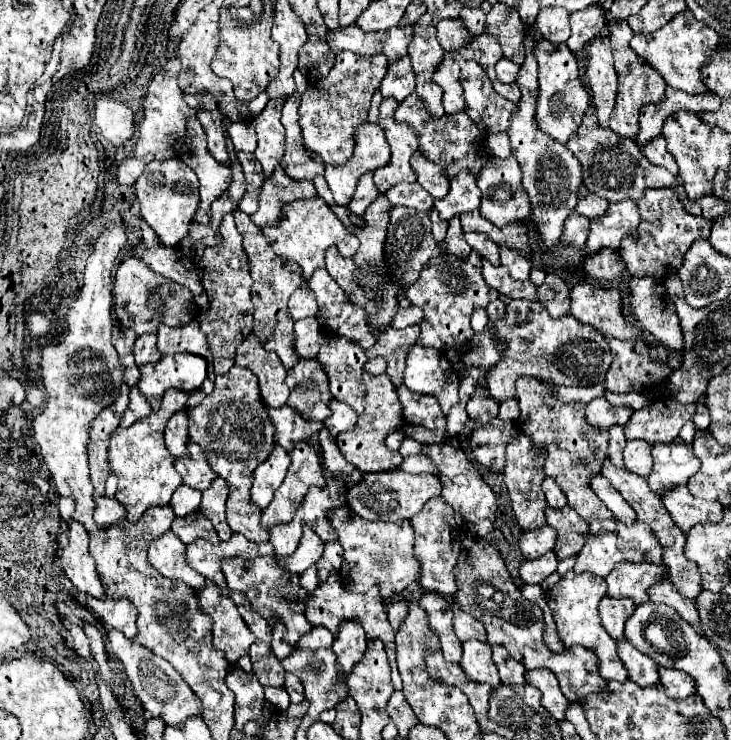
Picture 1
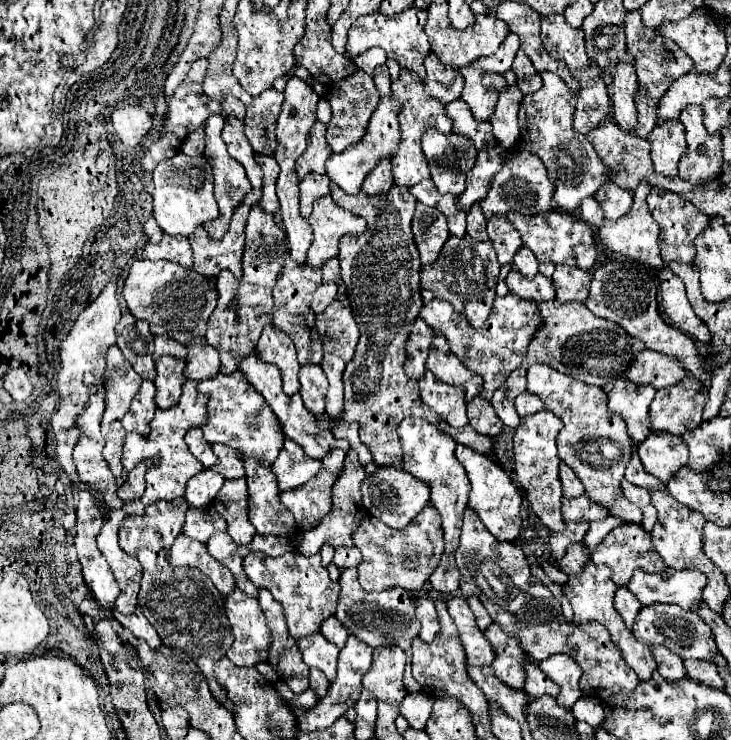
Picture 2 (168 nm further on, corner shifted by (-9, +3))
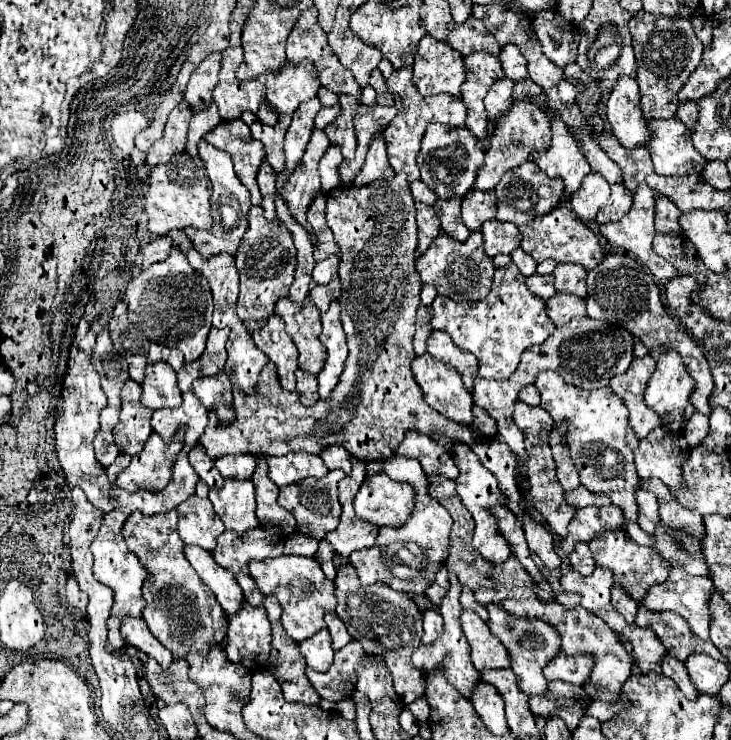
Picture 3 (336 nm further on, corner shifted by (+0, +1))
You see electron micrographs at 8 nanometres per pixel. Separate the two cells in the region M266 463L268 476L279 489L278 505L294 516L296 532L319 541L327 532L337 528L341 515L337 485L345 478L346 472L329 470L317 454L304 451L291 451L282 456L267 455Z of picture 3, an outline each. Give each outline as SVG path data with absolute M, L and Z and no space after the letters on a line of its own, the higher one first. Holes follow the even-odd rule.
M291 451L282 456L266 457L267 471L270 480L279 488L298 484L306 478L322 478L329 469L317 454L304 451Z
M333 469L329 470L326 476L322 478L310 477L299 481L298 484L290 484L285 488L279 488L278 505L294 516L297 525L296 532L319 541L323 540L323 536L327 532L337 528L341 515L337 485L346 475L346 472L342 469Z

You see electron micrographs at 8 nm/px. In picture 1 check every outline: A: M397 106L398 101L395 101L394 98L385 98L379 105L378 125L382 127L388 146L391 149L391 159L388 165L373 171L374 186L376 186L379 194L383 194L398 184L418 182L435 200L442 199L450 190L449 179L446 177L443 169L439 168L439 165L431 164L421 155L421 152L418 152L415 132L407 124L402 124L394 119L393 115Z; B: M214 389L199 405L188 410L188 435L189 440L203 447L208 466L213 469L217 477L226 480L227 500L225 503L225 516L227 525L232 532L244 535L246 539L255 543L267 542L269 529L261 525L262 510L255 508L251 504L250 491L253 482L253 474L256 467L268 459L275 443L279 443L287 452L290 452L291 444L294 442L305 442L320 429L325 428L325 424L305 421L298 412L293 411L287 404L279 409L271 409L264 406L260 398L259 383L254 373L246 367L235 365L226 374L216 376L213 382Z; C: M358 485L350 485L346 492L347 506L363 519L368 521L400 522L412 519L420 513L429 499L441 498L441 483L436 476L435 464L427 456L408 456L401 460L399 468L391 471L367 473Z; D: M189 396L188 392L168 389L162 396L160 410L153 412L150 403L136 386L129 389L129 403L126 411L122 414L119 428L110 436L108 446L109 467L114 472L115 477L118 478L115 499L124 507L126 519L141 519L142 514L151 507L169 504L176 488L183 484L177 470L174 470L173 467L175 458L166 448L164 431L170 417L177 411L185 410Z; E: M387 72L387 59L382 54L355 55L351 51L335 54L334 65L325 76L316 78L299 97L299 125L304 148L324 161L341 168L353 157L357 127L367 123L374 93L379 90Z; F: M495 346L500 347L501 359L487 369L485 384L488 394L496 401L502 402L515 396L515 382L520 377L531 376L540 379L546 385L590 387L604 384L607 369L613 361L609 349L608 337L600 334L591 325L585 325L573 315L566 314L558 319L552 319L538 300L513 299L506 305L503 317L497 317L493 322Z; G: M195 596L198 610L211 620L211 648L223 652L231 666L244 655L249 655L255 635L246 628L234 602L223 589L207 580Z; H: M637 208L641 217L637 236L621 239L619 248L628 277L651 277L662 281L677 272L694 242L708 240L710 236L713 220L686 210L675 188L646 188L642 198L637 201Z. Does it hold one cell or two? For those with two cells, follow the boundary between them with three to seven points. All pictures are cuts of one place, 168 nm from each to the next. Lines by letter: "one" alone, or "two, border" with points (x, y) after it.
A: two, border (416, 149), (410, 157), (410, 165), (417, 181)
B: two, border (267, 408), (267, 415), (274, 427), (273, 439), (275, 442)
C: two, border (399, 468), (417, 473), (435, 474)
D: two, border (153, 412), (150, 412), (145, 417), (138, 418), (128, 426), (119, 428)
E: one
F: one
G: one
H: one

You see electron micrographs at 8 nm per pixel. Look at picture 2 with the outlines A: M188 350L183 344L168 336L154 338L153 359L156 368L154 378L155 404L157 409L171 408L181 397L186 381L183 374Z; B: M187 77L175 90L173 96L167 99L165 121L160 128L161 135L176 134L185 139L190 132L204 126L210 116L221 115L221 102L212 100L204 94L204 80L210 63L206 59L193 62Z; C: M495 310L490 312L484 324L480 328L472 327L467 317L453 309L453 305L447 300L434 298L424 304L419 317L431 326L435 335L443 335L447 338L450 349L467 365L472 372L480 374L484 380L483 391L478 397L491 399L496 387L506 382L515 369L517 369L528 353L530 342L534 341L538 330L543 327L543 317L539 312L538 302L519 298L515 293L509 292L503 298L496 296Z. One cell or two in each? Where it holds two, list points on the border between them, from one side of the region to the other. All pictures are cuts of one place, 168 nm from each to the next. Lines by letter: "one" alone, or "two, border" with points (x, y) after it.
A: two, border (154, 361), (162, 355), (173, 355), (185, 361)
B: one
C: one

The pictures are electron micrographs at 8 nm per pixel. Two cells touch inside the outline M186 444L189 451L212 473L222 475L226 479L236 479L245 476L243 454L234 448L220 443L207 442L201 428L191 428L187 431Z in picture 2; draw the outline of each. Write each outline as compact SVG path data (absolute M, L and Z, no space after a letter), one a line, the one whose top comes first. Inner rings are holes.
M191 428L187 431L186 444L189 445L189 451L206 469L210 469L215 464L218 464L219 460L212 449L213 444L207 442L201 428Z
M214 443L212 449L219 460L218 464L210 468L212 473L222 475L226 479L236 479L245 476L243 454L238 453L230 446L220 443Z

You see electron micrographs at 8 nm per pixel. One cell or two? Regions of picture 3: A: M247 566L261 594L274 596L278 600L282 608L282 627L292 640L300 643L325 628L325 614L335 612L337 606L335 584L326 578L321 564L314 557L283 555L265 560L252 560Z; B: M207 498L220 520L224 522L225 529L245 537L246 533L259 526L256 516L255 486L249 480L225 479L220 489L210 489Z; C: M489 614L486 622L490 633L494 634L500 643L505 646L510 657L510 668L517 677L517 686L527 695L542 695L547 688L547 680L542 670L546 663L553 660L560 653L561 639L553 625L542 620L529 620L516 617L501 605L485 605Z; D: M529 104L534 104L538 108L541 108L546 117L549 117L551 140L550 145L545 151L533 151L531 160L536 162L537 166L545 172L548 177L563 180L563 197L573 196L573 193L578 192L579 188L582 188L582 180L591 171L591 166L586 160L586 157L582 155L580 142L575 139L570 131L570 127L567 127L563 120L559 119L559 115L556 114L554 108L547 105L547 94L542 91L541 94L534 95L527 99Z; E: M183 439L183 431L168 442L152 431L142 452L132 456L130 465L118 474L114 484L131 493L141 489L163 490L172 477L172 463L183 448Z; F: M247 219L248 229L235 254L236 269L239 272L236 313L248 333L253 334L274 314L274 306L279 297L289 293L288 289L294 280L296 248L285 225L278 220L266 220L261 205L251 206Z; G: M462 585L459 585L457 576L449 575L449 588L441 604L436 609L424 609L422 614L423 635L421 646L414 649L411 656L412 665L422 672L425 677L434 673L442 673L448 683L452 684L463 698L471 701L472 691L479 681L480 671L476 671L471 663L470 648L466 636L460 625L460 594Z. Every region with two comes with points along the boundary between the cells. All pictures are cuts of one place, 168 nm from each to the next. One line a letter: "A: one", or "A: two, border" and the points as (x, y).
A: one
B: one
C: one
D: one
E: one
F: one
G: two, border (435, 610), (441, 615), (442, 630), (431, 643), (427, 645), (421, 644)

